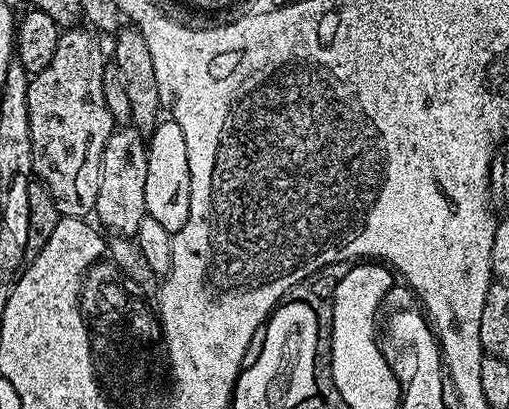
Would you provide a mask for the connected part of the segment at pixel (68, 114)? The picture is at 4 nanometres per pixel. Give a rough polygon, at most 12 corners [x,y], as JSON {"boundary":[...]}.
{"boundary":[[86,27],[60,31],[30,77],[34,175],[60,217],[97,202],[105,57]]}

